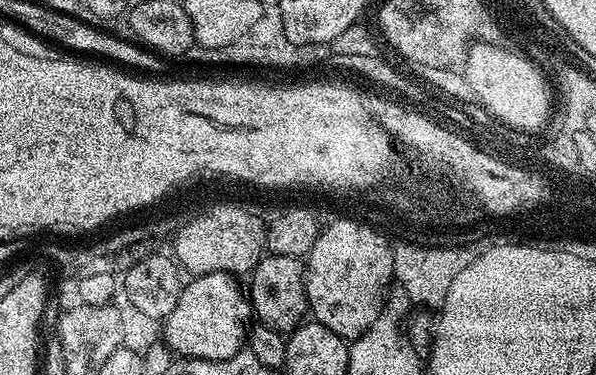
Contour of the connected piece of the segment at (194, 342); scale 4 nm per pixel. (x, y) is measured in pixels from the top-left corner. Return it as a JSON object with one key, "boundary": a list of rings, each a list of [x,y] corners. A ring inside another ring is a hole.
{"boundary":[[[224,271],[191,278],[179,293],[172,313],[164,320],[164,340],[171,351],[192,359],[227,359],[243,350],[248,339],[248,299]]]}

